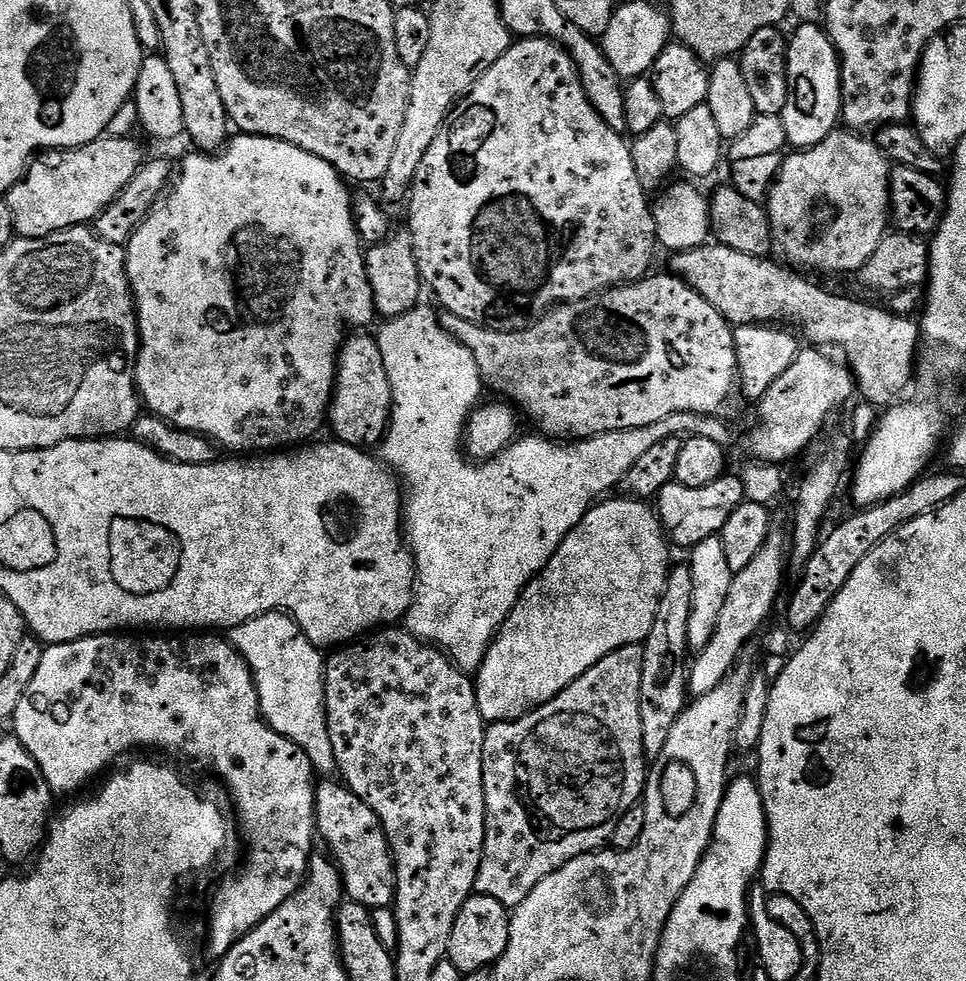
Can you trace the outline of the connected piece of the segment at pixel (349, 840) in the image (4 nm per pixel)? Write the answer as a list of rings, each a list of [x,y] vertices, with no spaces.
[[[324,778],[316,785],[316,831],[319,839],[328,843],[327,851],[336,862],[344,881],[344,892],[353,904],[361,904],[369,910],[392,908],[396,902],[396,863],[392,860],[392,851],[388,845],[386,834],[382,830],[382,822],[358,794],[354,794],[348,785],[336,778]]]

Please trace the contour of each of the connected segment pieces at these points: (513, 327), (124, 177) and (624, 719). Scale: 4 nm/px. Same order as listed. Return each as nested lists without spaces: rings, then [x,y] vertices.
[[[520,38],[520,39],[517,39],[517,40],[516,40],[516,41],[515,41],[515,43],[513,43],[513,45],[512,45],[512,47],[510,47],[510,48],[508,48],[508,49],[507,49],[507,50],[506,50],[506,54],[502,54],[502,58],[498,58],[498,62],[494,62],[494,66],[490,66],[490,70],[486,70],[486,74],[482,74],[482,78],[478,78],[478,79],[477,79],[477,80],[476,80],[476,83],[475,83],[475,84],[473,84],[473,86],[472,86],[472,90],[471,90],[471,92],[469,92],[469,93],[468,93],[468,95],[467,95],[467,96],[465,96],[465,97],[464,97],[464,99],[463,99],[463,100],[461,100],[461,101],[460,101],[460,103],[459,103],[459,104],[457,104],[457,105],[456,105],[456,107],[455,107],[455,108],[453,108],[453,109],[452,109],[452,113],[451,113],[451,114],[450,114],[450,115],[448,115],[448,117],[447,117],[447,118],[446,118],[446,122],[445,122],[445,123],[444,123],[444,125],[443,125],[443,126],[442,126],[442,130],[438,130],[438,138],[434,138],[434,142],[433,142],[433,143],[432,143],[432,144],[431,144],[431,145],[430,145],[430,150],[429,150],[429,151],[428,151],[428,153],[427,153],[427,154],[426,154],[426,158],[422,158],[422,166],[418,166],[418,170],[417,170],[417,171],[416,171],[416,179],[415,179],[415,183],[413,183],[413,185],[412,185],[412,187],[411,187],[411,189],[410,189],[410,196],[411,196],[411,199],[412,199],[412,198],[414,198],[414,199],[416,199],[416,201],[414,201],[414,202],[413,202],[413,204],[412,204],[412,208],[413,208],[413,212],[412,212],[412,213],[410,213],[410,214],[409,214],[409,216],[408,216],[408,224],[409,224],[409,226],[408,226],[408,225],[407,225],[407,227],[408,227],[408,233],[409,233],[409,235],[410,235],[410,237],[412,237],[412,245],[413,245],[413,246],[414,246],[414,250],[415,250],[415,257],[416,257],[416,259],[417,259],[417,261],[418,261],[418,268],[419,268],[419,274],[420,274],[420,278],[421,278],[421,281],[422,281],[422,282],[423,282],[423,283],[424,283],[424,284],[425,284],[425,285],[426,285],[426,286],[427,286],[427,287],[428,287],[428,285],[429,285],[429,286],[430,286],[430,287],[432,287],[432,290],[433,290],[433,292],[434,292],[434,294],[435,294],[435,296],[436,296],[436,297],[437,297],[437,298],[438,298],[438,300],[439,300],[439,302],[440,302],[440,303],[442,303],[442,304],[468,304],[468,312],[467,312],[467,311],[466,311],[466,318],[467,318],[467,319],[468,319],[468,320],[469,320],[469,321],[470,321],[470,322],[471,322],[471,324],[485,324],[485,325],[486,325],[486,327],[487,327],[487,328],[489,328],[489,329],[490,329],[490,330],[498,330],[498,331],[499,331],[499,332],[517,332],[517,331],[518,331],[518,330],[522,330],[522,329],[523,329],[523,328],[528,328],[528,327],[530,327],[530,326],[531,326],[531,325],[532,325],[532,324],[535,324],[535,323],[536,323],[536,321],[537,321],[537,320],[539,320],[539,319],[540,319],[540,317],[542,317],[542,316],[544,316],[544,315],[545,315],[545,314],[546,314],[546,313],[548,313],[548,312],[550,312],[550,311],[552,311],[552,309],[553,309],[553,308],[555,308],[555,307],[556,307],[556,305],[558,305],[558,304],[569,304],[569,303],[570,303],[570,302],[574,302],[574,301],[575,301],[575,300],[581,300],[581,299],[582,299],[582,298],[586,298],[586,297],[587,297],[587,296],[593,296],[593,295],[594,295],[594,294],[595,294],[595,293],[596,293],[596,292],[605,292],[605,291],[606,291],[606,289],[608,289],[608,288],[619,288],[619,287],[620,287],[620,285],[622,285],[622,284],[632,284],[632,283],[633,283],[633,282],[635,282],[635,281],[636,281],[636,280],[642,280],[642,279],[644,279],[644,277],[645,277],[645,276],[647,276],[647,275],[649,275],[649,272],[650,272],[650,269],[651,269],[651,268],[648,268],[648,267],[650,267],[650,266],[651,266],[651,264],[652,264],[652,255],[654,255],[654,254],[655,254],[655,252],[656,252],[656,250],[657,250],[657,251],[658,251],[658,243],[657,243],[657,237],[656,237],[656,224],[655,224],[655,218],[654,218],[654,216],[653,216],[653,205],[652,205],[652,204],[651,204],[651,203],[650,203],[650,202],[649,202],[649,204],[648,204],[648,198],[650,198],[650,196],[649,196],[649,193],[648,193],[648,192],[647,192],[647,191],[644,191],[644,189],[643,189],[643,188],[642,188],[642,185],[641,185],[641,183],[640,183],[640,182],[639,182],[639,180],[638,180],[638,173],[637,173],[637,171],[636,171],[636,169],[635,169],[635,168],[634,168],[634,160],[633,160],[633,159],[632,159],[632,158],[631,158],[631,152],[632,152],[632,150],[631,150],[631,147],[630,147],[630,144],[629,144],[629,141],[628,141],[628,140],[626,140],[626,141],[624,141],[624,139],[625,139],[625,137],[624,137],[624,136],[623,136],[623,135],[621,135],[621,133],[618,133],[618,132],[615,132],[615,131],[614,131],[614,130],[610,130],[610,126],[606,126],[606,122],[602,122],[602,118],[601,118],[601,117],[600,117],[600,115],[599,115],[599,114],[598,114],[598,110],[594,110],[594,106],[593,106],[593,105],[592,105],[592,103],[591,103],[591,102],[590,102],[590,98],[586,98],[586,90],[585,90],[585,89],[584,89],[584,87],[583,87],[583,86],[582,86],[582,82],[581,82],[581,81],[580,81],[580,75],[579,75],[579,74],[578,74],[578,70],[577,70],[577,69],[576,69],[576,64],[575,64],[575,62],[573,62],[573,61],[572,61],[572,59],[570,59],[570,57],[569,57],[569,56],[568,56],[568,50],[567,50],[567,48],[565,48],[565,47],[563,47],[563,46],[561,46],[561,45],[559,45],[559,44],[557,44],[557,43],[556,43],[556,41],[554,41],[554,40],[545,40],[545,39],[543,39],[543,38]]]
[[[112,135],[99,136],[94,142],[77,148],[45,151],[29,163],[24,177],[6,194],[17,237],[33,240],[67,228],[91,225],[104,213],[104,208],[110,206],[110,202],[114,202],[118,194],[122,194],[122,190],[126,190],[140,165],[145,163],[146,155],[144,156],[138,141]]]
[[[638,644],[622,646],[602,662],[590,666],[582,678],[578,678],[566,690],[562,690],[549,704],[541,704],[532,712],[527,712],[517,720],[503,720],[497,724],[488,724],[484,734],[484,797],[486,798],[486,842],[482,850],[482,866],[478,870],[476,879],[476,892],[482,896],[489,896],[498,902],[502,902],[509,910],[516,909],[542,882],[542,878],[550,878],[554,870],[566,866],[574,858],[578,858],[587,852],[594,852],[603,849],[611,841],[614,834],[614,826],[630,809],[641,803],[644,786],[648,782],[650,771],[649,757],[644,755],[644,743],[642,742],[642,654],[643,647]]]

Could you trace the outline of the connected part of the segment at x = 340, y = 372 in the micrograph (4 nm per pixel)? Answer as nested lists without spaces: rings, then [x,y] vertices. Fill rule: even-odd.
[[[364,330],[345,339],[336,362],[336,389],[332,392],[332,405],[328,408],[327,423],[337,441],[355,448],[372,450],[383,441],[392,421],[392,387],[386,374],[382,350],[378,350],[375,335]]]

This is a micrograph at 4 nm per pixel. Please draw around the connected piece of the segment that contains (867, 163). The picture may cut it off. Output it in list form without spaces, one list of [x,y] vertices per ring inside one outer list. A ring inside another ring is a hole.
[[[835,130],[812,148],[793,151],[793,156],[785,155],[780,172],[777,173],[771,191],[766,197],[766,211],[768,221],[772,224],[775,247],[793,269],[807,270],[809,273],[859,273],[861,266],[875,254],[884,237],[889,235],[890,162],[871,139],[863,140],[860,137],[863,135],[852,130],[843,131]]]

